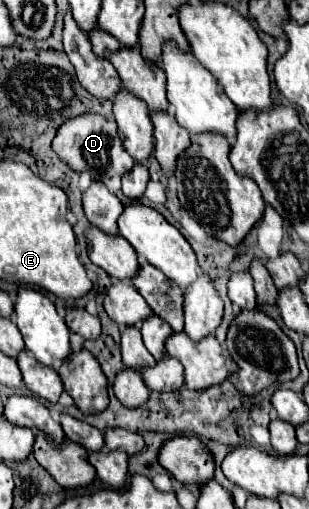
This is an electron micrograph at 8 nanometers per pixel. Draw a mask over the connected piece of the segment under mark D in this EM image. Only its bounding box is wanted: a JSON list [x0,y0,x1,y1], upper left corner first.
[53,114,135,180]

